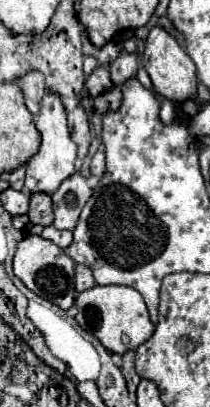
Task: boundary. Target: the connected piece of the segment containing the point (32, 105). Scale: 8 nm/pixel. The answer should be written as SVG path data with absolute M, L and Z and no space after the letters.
M27 72L23 78L17 80L17 84L19 84L21 90L23 90L27 110L35 116L35 114L39 112L39 102L41 102L41 98L43 98L45 92L47 92L43 74L41 74L41 72Z

